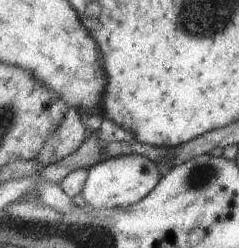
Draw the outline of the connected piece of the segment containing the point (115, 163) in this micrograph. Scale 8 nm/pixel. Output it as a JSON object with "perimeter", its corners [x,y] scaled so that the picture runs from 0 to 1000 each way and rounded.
{"perimeter":[[[531,621],[456,633],[368,677],[343,790],[389,843],[527,835],[623,782],[669,730],[661,661],[586,621]]]}

